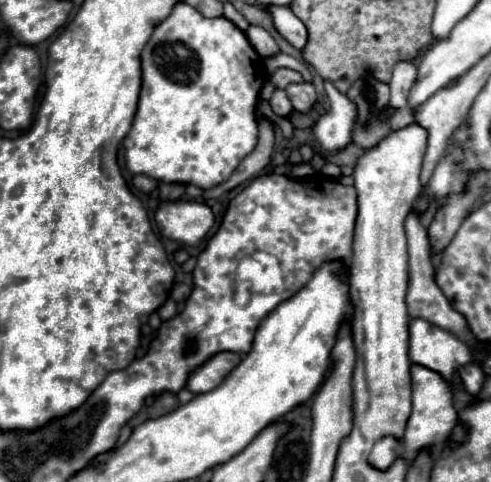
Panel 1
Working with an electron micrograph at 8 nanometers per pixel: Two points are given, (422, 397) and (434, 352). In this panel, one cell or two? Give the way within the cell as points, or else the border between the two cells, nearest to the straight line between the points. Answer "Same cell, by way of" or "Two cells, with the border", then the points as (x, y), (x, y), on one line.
Two cells, with the border (412, 363), (422, 364), (435, 372), (439, 372), (443, 378), (450, 381), (452, 380), (453, 372), (458, 369)

